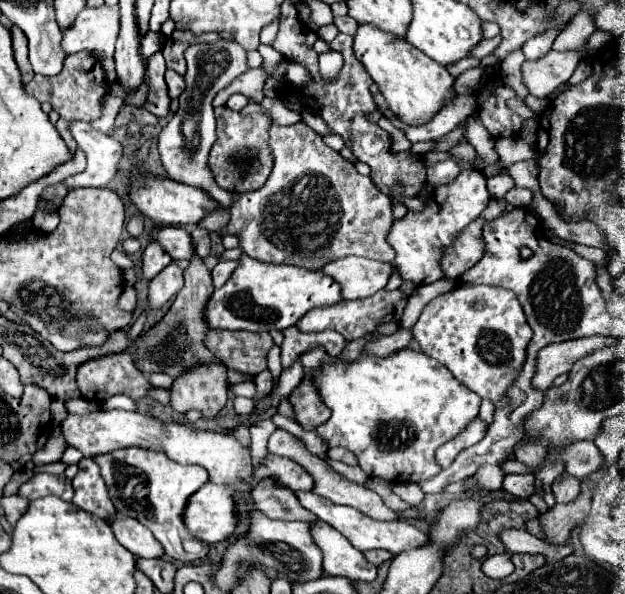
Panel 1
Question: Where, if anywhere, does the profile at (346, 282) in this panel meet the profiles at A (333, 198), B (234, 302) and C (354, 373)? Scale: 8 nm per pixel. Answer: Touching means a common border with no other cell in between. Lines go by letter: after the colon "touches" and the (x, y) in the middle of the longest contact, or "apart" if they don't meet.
A: touches (357, 256)
B: touches (335, 281)
C: apart

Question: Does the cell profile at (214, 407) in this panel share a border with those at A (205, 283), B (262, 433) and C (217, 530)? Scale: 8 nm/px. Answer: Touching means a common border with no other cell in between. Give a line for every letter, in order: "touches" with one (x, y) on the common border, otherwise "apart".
A: touches (195, 366)
B: apart
C: apart

